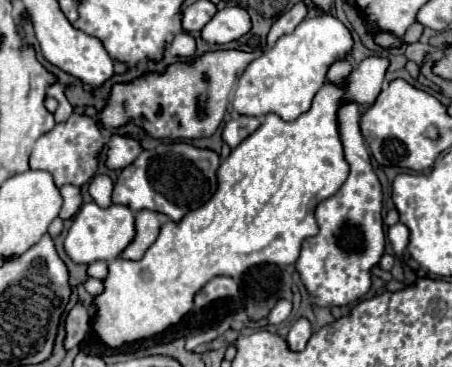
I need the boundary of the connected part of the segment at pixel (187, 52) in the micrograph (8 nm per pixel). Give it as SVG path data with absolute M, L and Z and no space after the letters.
M180 32L174 38L174 42L172 42L172 46L170 46L168 52L172 56L178 56L178 58L190 58L190 56L196 54L196 38L190 36L188 32Z

